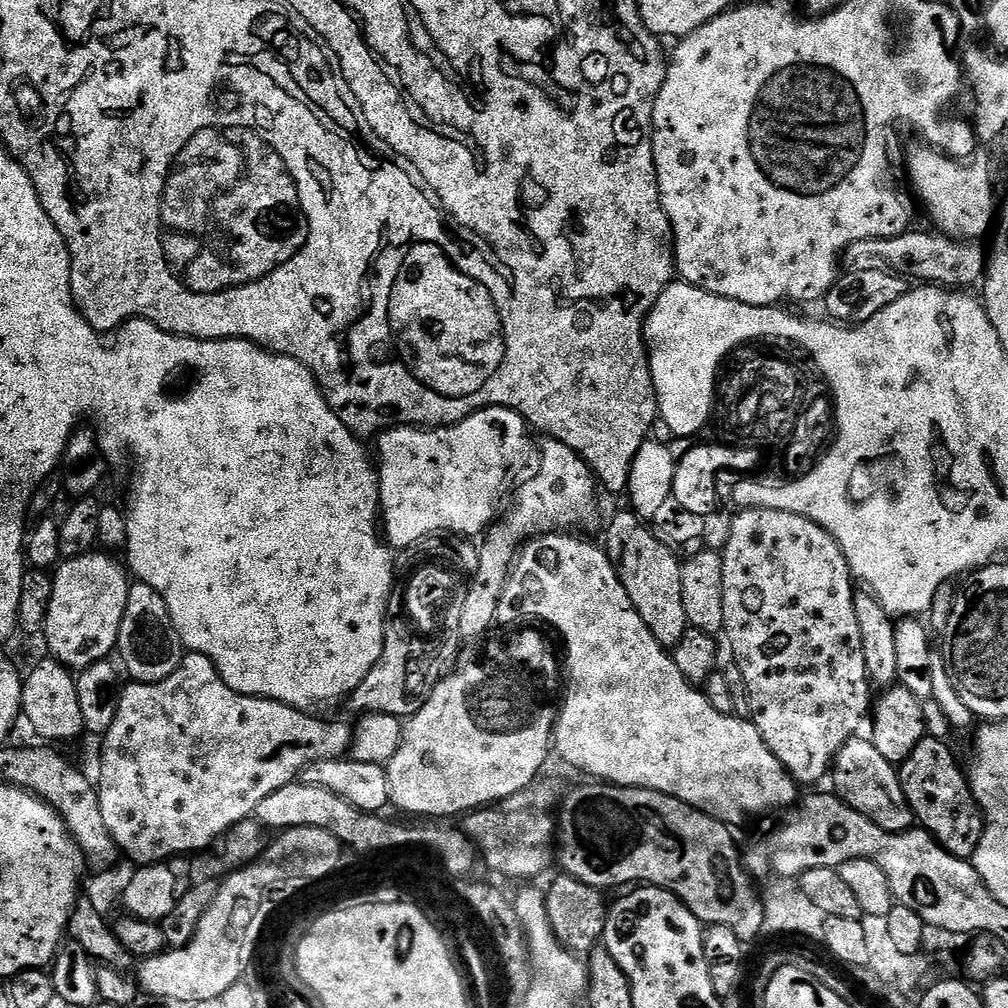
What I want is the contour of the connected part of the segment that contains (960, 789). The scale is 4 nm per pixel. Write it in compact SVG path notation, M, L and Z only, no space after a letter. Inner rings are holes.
M932 734L925 735L910 756L899 765L898 771L902 790L906 790L906 802L910 802L910 810L914 810L916 815L916 824L929 832L950 854L954 854L954 858L971 861L973 854L978 850L978 842L982 842L984 816L980 812L980 804L974 798L965 769L963 767L960 769L951 746Z

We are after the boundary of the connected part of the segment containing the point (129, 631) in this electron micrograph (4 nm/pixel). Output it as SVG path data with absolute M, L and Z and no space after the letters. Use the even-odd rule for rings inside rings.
M139 582L129 583L129 597L121 628L118 630L115 651L120 654L119 663L123 671L127 675L129 672L132 675L129 677L138 684L162 682L170 678L174 670L178 670L180 658L185 655L186 649L174 630L170 610L166 610L166 602L162 602L162 594L158 594L154 586Z

